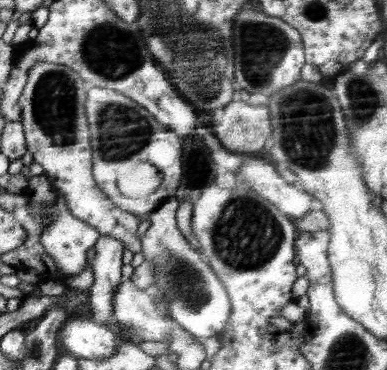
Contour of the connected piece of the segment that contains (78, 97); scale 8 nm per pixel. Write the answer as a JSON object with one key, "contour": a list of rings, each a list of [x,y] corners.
{"contour":[[[37,61],[33,67],[17,106],[21,108],[26,144],[34,162],[43,166],[43,174],[51,178],[53,188],[63,193],[65,204],[75,218],[93,226],[101,234],[118,239],[125,249],[140,253],[142,242],[137,236],[137,228],[144,221],[143,217],[119,208],[94,180],[94,150],[85,108],[89,85],[67,65]]]}

